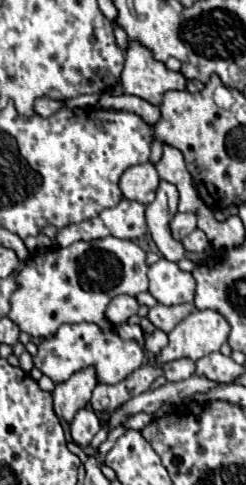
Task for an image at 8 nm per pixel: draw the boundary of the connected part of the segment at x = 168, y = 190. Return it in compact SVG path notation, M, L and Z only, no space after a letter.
M161 180L157 198L147 206L147 226L153 236L153 242L157 244L161 254L171 262L179 262L189 256L183 244L173 238L169 228L169 222L177 214L177 202L179 202L179 192L175 184Z

